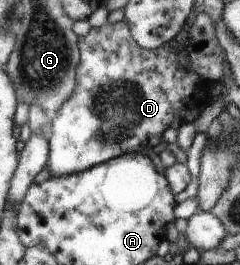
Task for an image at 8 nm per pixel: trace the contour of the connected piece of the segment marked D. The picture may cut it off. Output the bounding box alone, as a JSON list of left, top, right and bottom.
[46,20,210,176]

